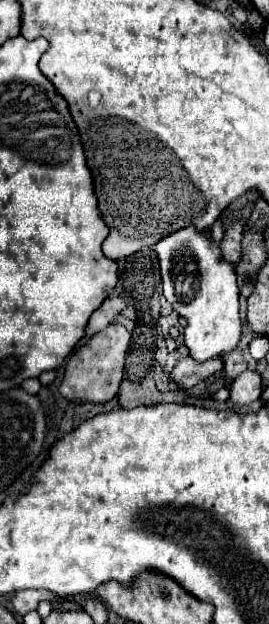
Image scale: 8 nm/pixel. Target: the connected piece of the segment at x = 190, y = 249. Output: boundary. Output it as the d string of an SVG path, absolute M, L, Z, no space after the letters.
M187 225L163 237L153 249L161 265L163 295L171 307L187 319L183 337L191 357L207 361L233 351L241 337L239 287L235 265L221 257L221 243L215 241L209 231L197 231L193 225Z

